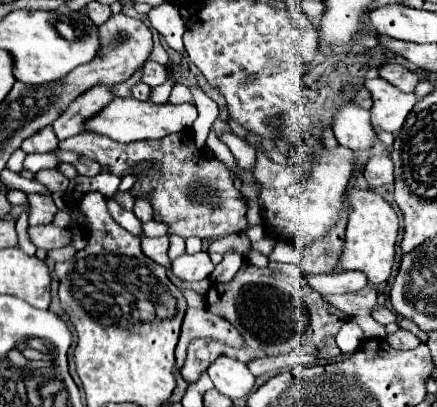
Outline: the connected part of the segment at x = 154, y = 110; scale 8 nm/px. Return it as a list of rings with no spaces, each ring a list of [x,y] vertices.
[[[117,97],[107,107],[103,107],[97,115],[89,117],[83,123],[83,131],[97,131],[115,141],[131,143],[131,141],[139,141],[139,139],[161,139],[165,135],[171,135],[171,133],[177,133],[183,129],[191,129],[195,119],[197,119],[197,109],[191,103],[155,105],[155,103],[147,103],[147,101],[137,101],[131,97],[129,99]]]

